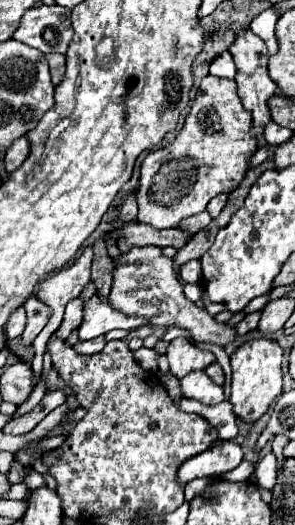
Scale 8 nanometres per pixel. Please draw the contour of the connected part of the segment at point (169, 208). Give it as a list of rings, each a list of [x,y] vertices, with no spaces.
[[[204,77],[196,99],[192,101],[190,113],[184,121],[184,127],[176,135],[176,139],[158,151],[152,151],[146,155],[142,161],[140,169],[140,187],[136,191],[136,203],[138,203],[138,223],[146,223],[158,229],[168,229],[176,227],[182,219],[196,215],[206,209],[208,201],[218,195],[218,193],[230,193],[236,189],[246,173],[246,163],[248,157],[256,151],[256,139],[250,135],[252,127],[252,115],[242,107],[240,97],[236,95],[236,83],[230,79],[220,79],[220,77]]]

